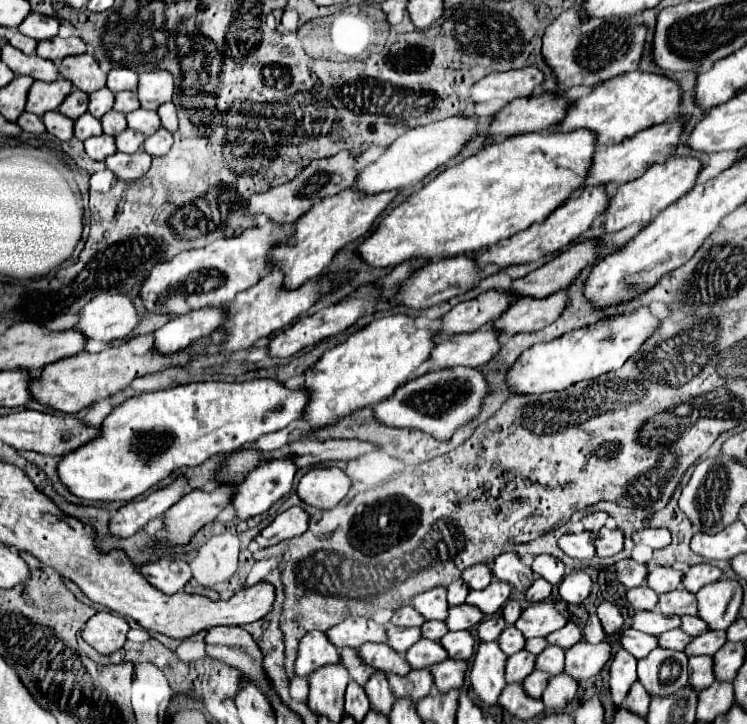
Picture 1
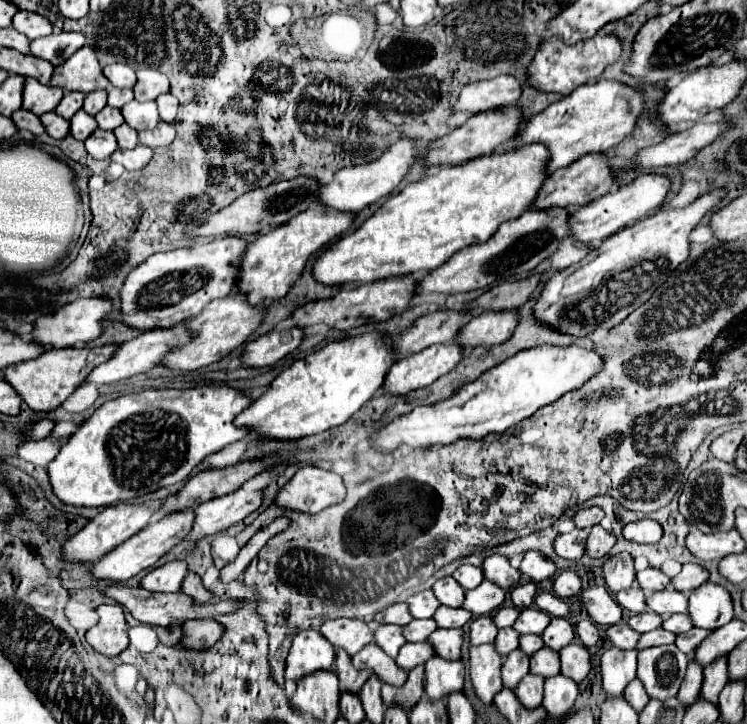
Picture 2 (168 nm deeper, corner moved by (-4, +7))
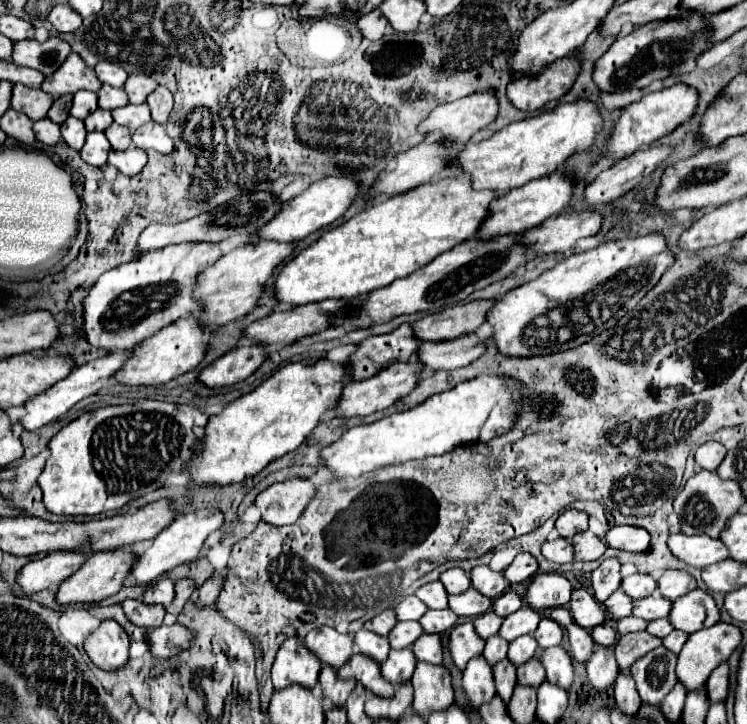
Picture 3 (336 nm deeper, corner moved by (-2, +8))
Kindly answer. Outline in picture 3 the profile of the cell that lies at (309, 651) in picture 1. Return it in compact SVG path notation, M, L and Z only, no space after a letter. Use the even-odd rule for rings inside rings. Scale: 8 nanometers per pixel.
M296 636L288 638L280 646L274 666L272 666L274 688L280 690L290 684L314 688L320 666L322 666L320 660L316 660L316 656L312 656L312 652L308 652L308 648L304 648L302 640L298 640Z

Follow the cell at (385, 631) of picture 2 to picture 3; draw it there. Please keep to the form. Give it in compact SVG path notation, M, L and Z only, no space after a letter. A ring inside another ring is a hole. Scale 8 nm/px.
M366 628L356 632L354 644L356 644L356 652L362 652L362 654L374 658L376 662L384 662L388 658L388 652L390 652L388 638L376 636L374 632L368 632Z

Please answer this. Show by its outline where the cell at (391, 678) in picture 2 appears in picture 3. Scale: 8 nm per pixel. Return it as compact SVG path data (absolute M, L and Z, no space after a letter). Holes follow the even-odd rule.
M354 654L340 670L338 670L340 678L356 678L360 680L370 692L384 696L384 698L392 698L394 696L394 684L388 684L388 680L384 680L380 676L380 664L376 664L376 660L368 660L368 656L360 656Z

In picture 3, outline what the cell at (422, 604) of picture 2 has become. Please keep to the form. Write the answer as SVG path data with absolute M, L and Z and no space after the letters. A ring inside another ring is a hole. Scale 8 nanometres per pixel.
M406 596L398 606L396 606L396 618L398 620L420 620L420 616L426 612L424 604L420 598Z

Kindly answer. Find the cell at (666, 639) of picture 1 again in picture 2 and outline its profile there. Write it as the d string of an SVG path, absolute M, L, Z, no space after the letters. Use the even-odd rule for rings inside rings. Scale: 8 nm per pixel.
M654 629L654 631L642 633L638 639L638 645L636 645L636 651L648 649L648 647L658 647L658 645L668 645L674 641L674 637L676 637L674 633L666 633L664 629Z

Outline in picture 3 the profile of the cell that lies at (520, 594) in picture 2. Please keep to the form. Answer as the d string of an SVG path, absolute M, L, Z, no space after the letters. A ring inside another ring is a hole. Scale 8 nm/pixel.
M508 590L508 592L504 592L500 598L496 598L496 602L494 602L494 612L498 614L498 616L508 616L508 614L512 614L512 612L516 612L518 608L522 608L522 598L514 592L514 590Z

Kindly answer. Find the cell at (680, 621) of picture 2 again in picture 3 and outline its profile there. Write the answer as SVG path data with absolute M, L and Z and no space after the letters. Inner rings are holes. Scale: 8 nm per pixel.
M660 618L660 620L654 620L654 622L650 622L648 624L648 628L646 628L650 634L654 634L654 636L660 636L660 638L664 638L664 636L668 636L674 628L672 628L672 622L668 620L668 618Z

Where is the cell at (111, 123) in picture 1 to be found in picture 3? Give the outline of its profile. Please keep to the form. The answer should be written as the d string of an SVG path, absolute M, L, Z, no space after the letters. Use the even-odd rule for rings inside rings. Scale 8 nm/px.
M96 110L96 112L92 112L92 116L88 116L84 120L84 124L86 124L88 132L92 132L92 130L106 130L112 124L112 114L108 110Z

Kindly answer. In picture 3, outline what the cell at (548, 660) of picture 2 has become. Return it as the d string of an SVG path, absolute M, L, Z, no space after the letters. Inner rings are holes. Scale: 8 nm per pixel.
M538 656L518 666L518 684L528 684L536 688L542 682L544 682L544 666L540 664Z

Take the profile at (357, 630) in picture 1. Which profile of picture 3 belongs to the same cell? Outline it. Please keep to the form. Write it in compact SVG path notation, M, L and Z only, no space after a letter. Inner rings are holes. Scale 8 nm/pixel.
M320 626L314 628L306 638L304 644L324 662L334 668L340 668L344 662L350 660L354 652L352 636L342 634L332 626Z

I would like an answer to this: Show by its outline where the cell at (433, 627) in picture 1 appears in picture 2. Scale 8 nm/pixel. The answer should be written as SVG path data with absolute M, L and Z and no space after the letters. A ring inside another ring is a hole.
M412 619L404 629L402 635L408 643L426 641L426 637L436 629L436 623L432 619Z

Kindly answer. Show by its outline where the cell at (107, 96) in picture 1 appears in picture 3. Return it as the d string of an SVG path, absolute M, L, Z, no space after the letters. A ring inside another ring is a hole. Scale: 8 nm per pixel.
M76 92L74 94L74 102L72 102L72 110L70 114L84 120L88 114L92 114L94 110L98 110L98 96L94 92Z

